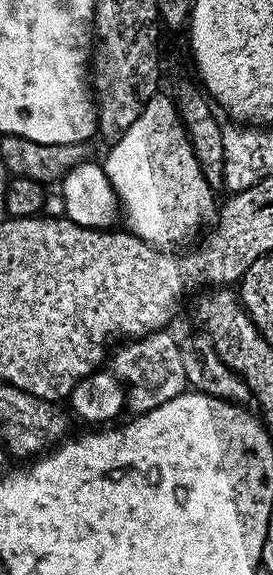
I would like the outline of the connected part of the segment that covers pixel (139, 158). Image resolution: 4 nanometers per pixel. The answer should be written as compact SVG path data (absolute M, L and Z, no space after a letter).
M157 92L150 101L145 102L144 111L138 116L138 120L134 120L134 124L126 128L121 138L111 143L107 149L108 155L102 158L102 165L116 194L123 221L124 218L128 221L126 226L131 233L137 234L151 246L176 248L179 242L186 241L199 228L204 214L213 213L213 187L204 179L196 153L192 151L192 144L180 121L180 114L176 111L175 101L169 95L167 98L164 92Z

